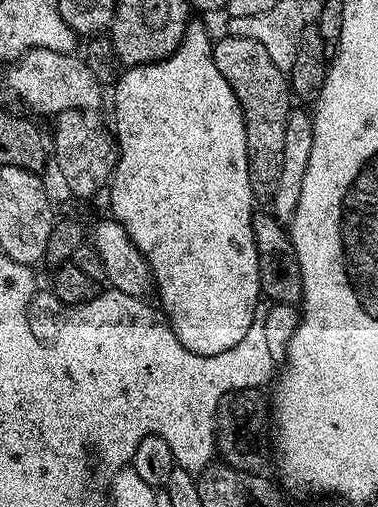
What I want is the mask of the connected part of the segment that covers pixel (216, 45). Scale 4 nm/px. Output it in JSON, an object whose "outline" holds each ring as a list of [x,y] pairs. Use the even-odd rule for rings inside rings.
{"outline":[[[222,35],[219,41],[217,38],[213,42],[212,48],[216,67],[220,67],[220,75],[228,79],[228,87],[232,87],[242,108],[248,151],[248,183],[252,183],[252,191],[259,202],[269,202],[276,195],[276,186],[280,183],[280,167],[284,160],[284,131],[288,131],[288,115],[292,108],[292,90],[287,74],[282,73],[276,63],[272,63],[268,51],[264,51],[264,47],[256,43],[256,39]]]}

